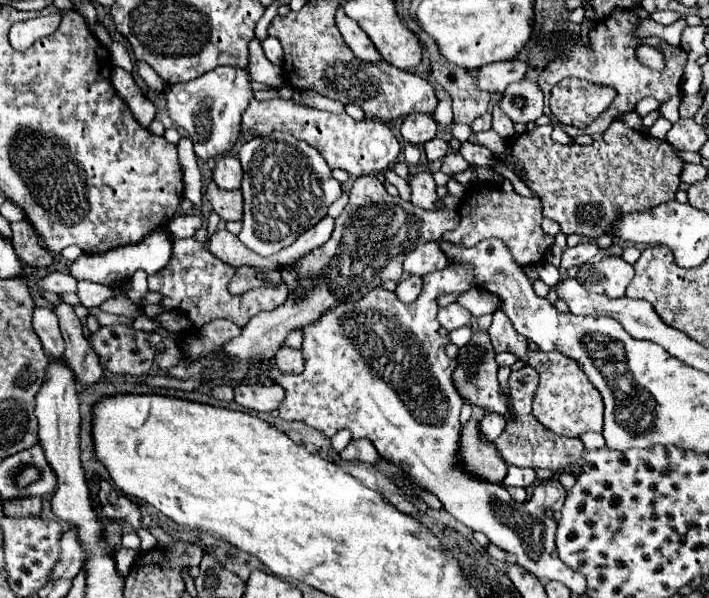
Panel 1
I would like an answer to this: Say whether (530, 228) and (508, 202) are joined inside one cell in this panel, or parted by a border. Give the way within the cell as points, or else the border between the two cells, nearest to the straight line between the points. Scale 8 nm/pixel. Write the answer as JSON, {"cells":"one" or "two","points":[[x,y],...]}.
{"cells":"one","points":[[524,215]]}

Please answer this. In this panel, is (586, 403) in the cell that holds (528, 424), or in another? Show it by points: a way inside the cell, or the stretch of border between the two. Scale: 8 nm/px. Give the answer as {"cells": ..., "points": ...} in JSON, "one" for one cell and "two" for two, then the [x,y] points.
{"cells":"two","points":[[540,378],[536,395],[533,396],[532,413],[540,420],[542,425],[554,431],[554,433],[578,438]]}

